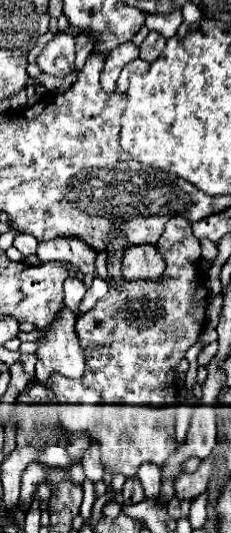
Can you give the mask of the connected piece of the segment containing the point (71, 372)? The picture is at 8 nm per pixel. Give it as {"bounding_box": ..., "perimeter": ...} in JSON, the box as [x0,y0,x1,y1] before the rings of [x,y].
{"bounding_box":[35,308,85,388],"perimeter":[[[61,308],[57,312],[57,318],[59,318],[59,322],[51,326],[51,330],[45,334],[45,342],[37,350],[39,360],[35,366],[35,380],[45,388],[51,388],[53,370],[57,370],[57,374],[61,374],[65,378],[83,378],[83,374],[85,374],[85,356],[79,346],[79,338],[75,334],[75,314],[69,308]]]}

